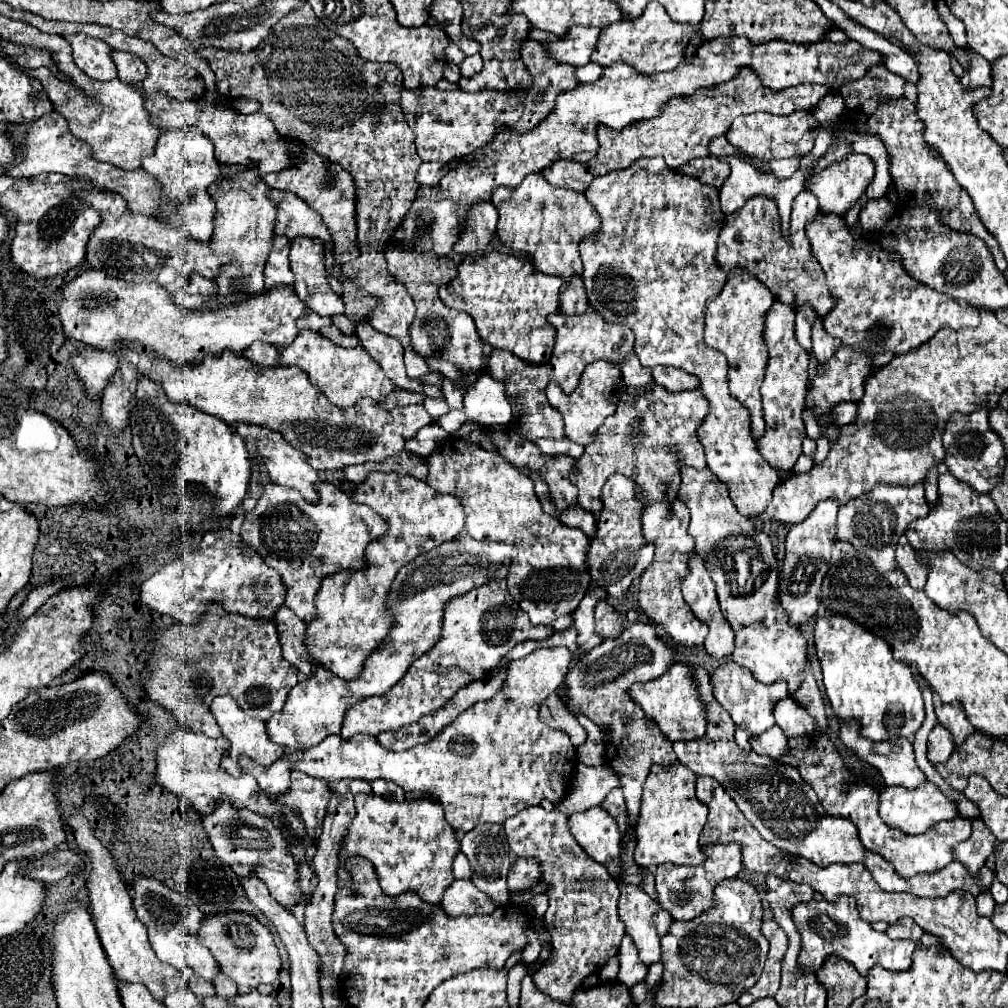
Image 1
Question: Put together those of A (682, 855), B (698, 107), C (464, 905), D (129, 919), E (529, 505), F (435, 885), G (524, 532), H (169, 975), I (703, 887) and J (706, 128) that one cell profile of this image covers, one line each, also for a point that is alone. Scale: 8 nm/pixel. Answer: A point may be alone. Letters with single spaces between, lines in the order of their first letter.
A
B J
C
D H
E G
F
I

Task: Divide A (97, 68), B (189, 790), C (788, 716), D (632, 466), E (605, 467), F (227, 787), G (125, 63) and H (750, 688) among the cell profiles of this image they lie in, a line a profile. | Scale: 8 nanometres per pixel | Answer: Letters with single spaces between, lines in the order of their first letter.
A
B F
C
D E
G
H

